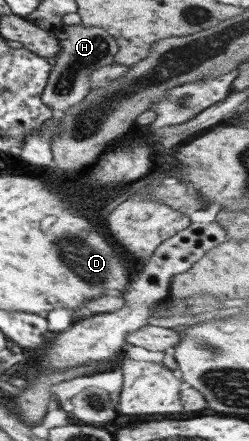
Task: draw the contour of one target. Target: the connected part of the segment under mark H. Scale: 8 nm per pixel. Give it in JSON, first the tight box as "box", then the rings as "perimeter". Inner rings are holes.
{"box":[40,25,118,114],"perimeter":[[[62,25],[56,31],[55,37],[60,49],[54,59],[40,99],[54,113],[61,114],[67,107],[73,106],[88,93],[90,89],[88,76],[91,72],[114,62],[114,54],[118,46],[115,39],[99,27]]]}

